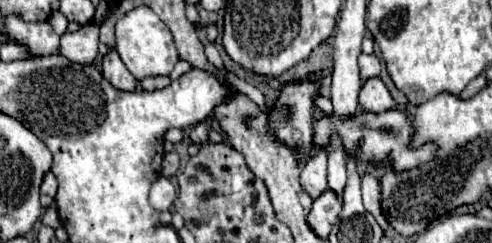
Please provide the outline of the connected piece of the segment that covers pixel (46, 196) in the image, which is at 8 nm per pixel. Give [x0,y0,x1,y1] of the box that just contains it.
[40,173,58,207]

